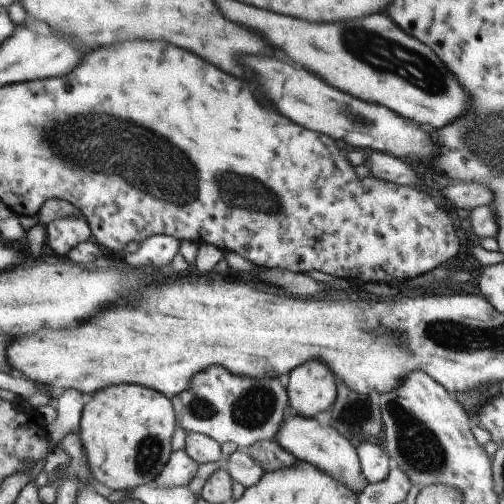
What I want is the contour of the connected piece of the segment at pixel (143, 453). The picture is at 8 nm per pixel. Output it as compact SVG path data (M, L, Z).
M113 385L90 395L79 421L79 440L91 476L114 491L128 491L141 485L153 485L173 454L171 438L176 422L170 398L141 385Z

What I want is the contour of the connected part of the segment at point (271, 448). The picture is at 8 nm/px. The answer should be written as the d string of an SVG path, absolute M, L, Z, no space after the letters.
M276 440L261 441L247 448L248 454L261 464L265 472L292 467L297 459L281 448Z

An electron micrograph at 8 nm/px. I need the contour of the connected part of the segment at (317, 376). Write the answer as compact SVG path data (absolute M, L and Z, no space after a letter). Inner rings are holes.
M310 362L296 368L288 378L288 407L297 416L312 418L332 407L336 399L334 376L324 364Z

